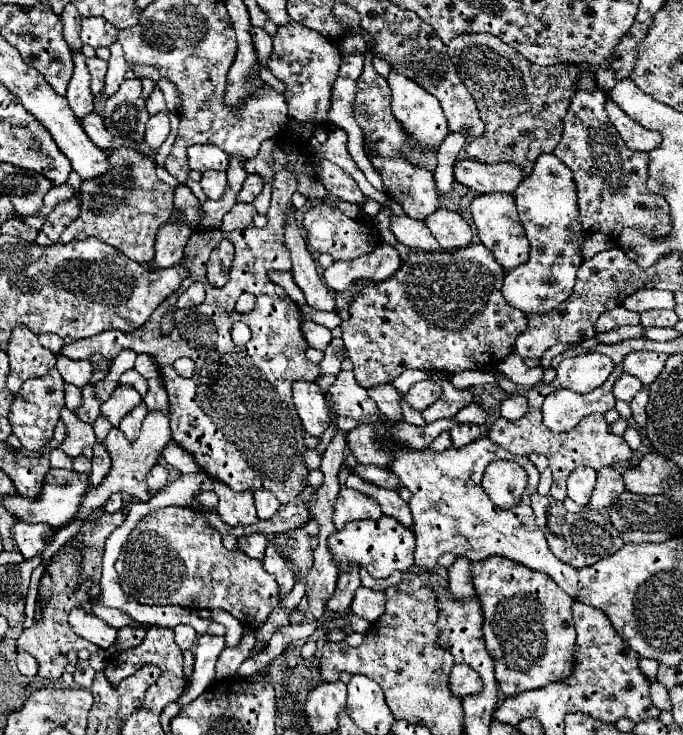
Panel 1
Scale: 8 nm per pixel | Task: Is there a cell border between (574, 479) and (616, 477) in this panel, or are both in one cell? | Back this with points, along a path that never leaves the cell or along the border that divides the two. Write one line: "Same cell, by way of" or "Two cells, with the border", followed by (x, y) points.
Two cells, with the border (585, 507), (590, 503), (592, 497), (597, 480), (597, 471)

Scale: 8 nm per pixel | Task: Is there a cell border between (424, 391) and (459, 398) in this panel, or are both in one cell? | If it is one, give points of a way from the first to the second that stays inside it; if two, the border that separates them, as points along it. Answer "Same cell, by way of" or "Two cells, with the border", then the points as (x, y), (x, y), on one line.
Two cells, with the border (422, 412), (440, 398), (441, 384)

